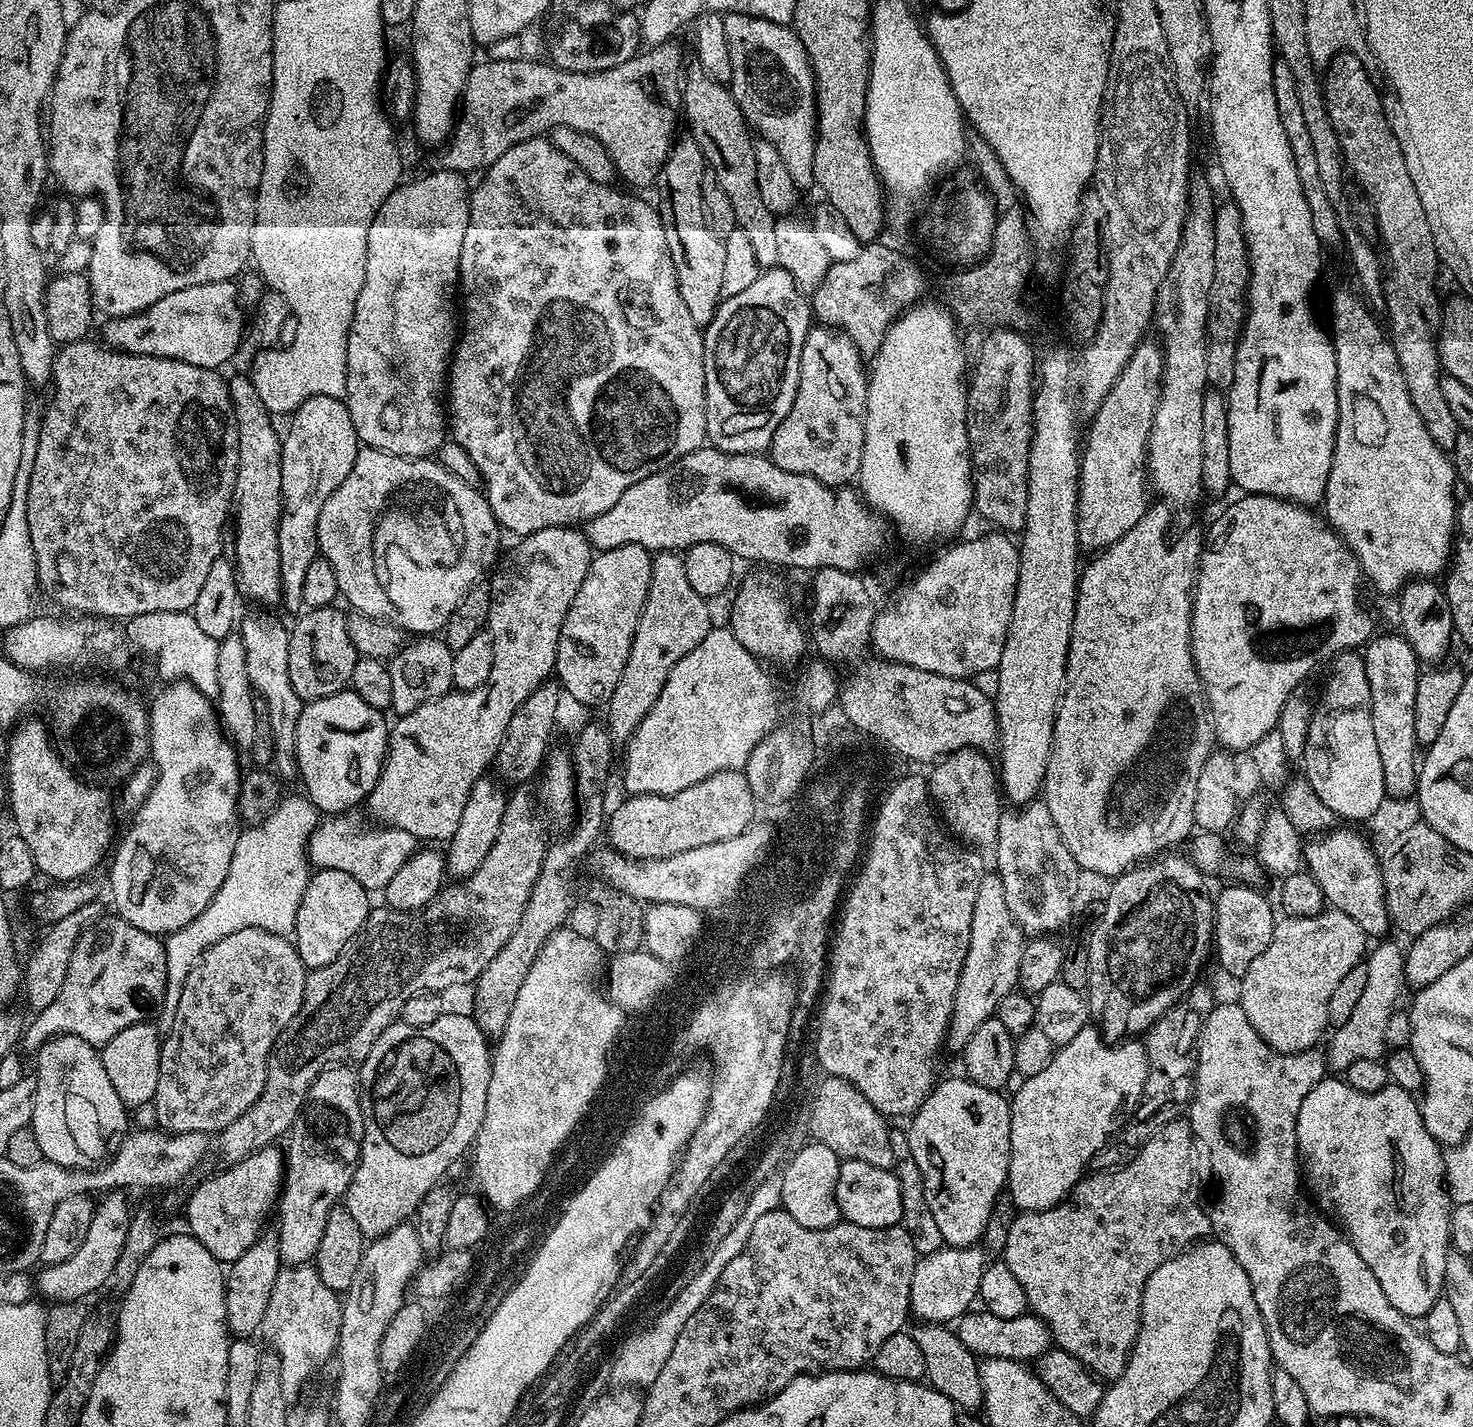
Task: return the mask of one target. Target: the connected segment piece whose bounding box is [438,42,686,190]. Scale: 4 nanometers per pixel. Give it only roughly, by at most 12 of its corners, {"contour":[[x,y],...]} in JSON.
{"contour":[[676,42],[601,72],[473,63],[439,167],[553,128],[651,189],[677,139]]}

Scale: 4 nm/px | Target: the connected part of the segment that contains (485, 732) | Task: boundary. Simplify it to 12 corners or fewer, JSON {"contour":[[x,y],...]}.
{"contour":[[523,537],[491,573],[494,670],[399,717],[366,801],[447,842],[553,675],[594,549]]}

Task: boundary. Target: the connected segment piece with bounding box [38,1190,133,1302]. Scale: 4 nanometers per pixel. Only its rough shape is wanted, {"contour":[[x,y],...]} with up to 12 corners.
{"contour":[[113,1190],[92,1213],[82,1246],[41,1267],[48,1302],[87,1301],[107,1285],[133,1209]]}

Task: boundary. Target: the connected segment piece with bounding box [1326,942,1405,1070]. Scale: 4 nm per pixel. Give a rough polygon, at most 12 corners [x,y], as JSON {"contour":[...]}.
{"contour":[[1403,947],[1366,956],[1366,987],[1326,1047],[1329,1069],[1386,1052],[1404,982]]}

